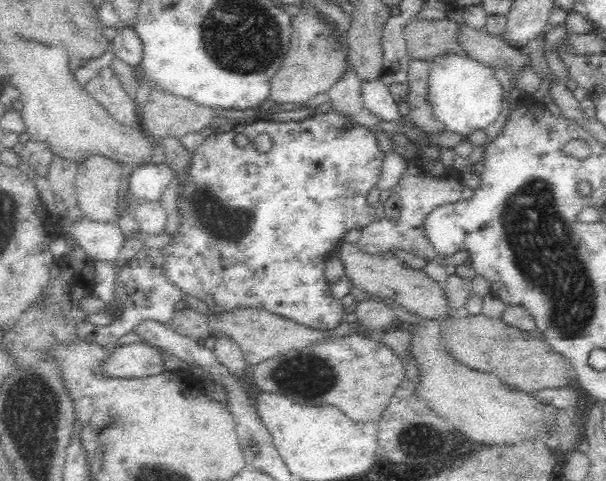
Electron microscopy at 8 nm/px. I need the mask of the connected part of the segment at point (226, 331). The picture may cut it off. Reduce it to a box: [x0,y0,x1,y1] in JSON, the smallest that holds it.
[203,307,329,366]

